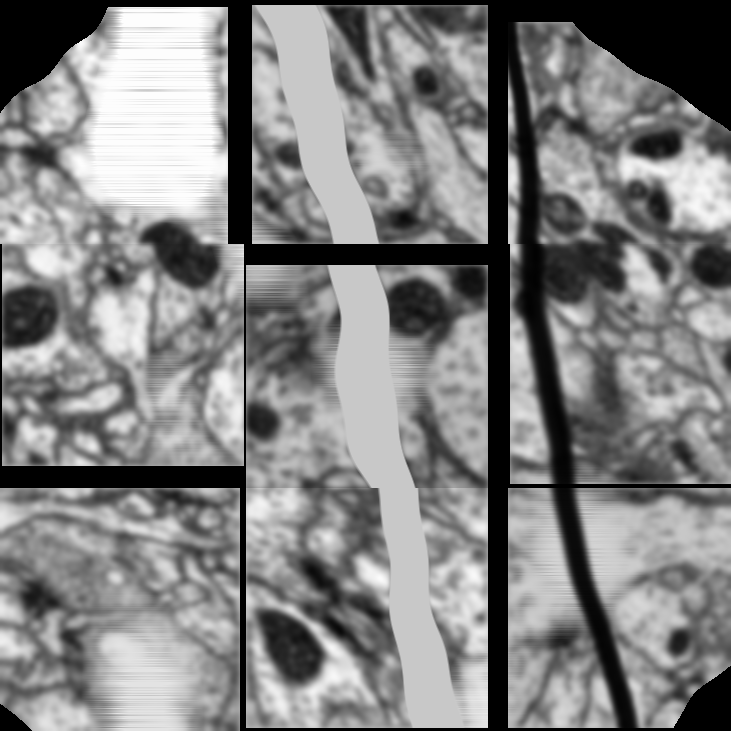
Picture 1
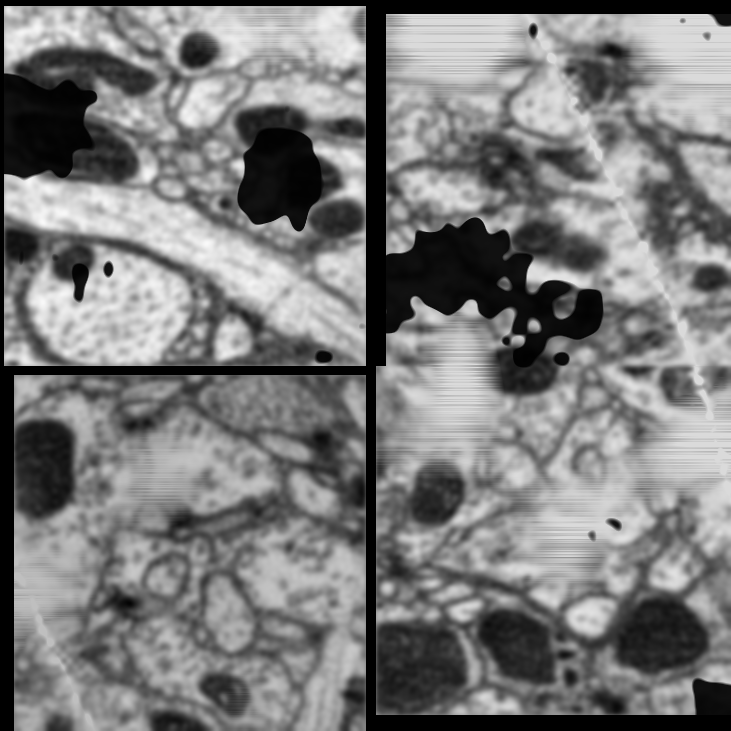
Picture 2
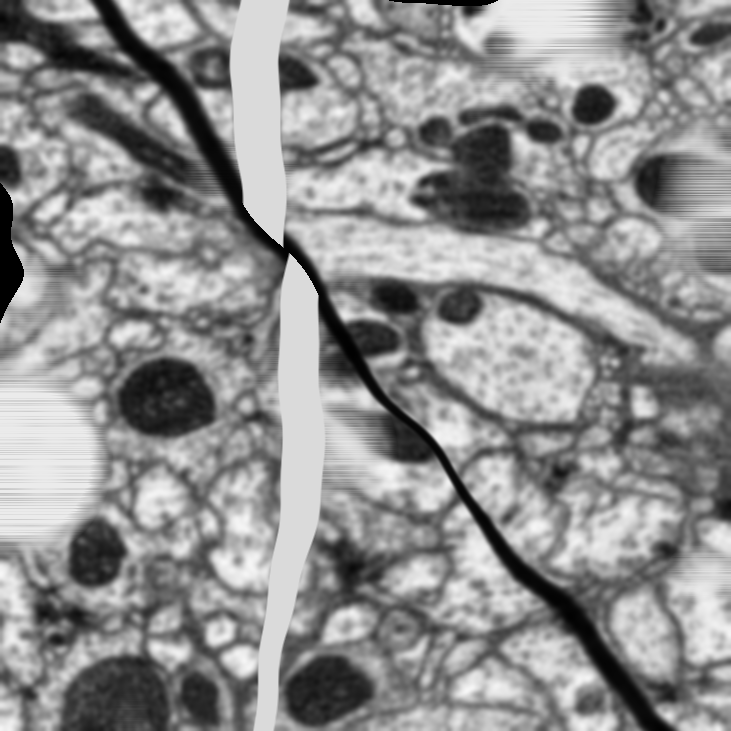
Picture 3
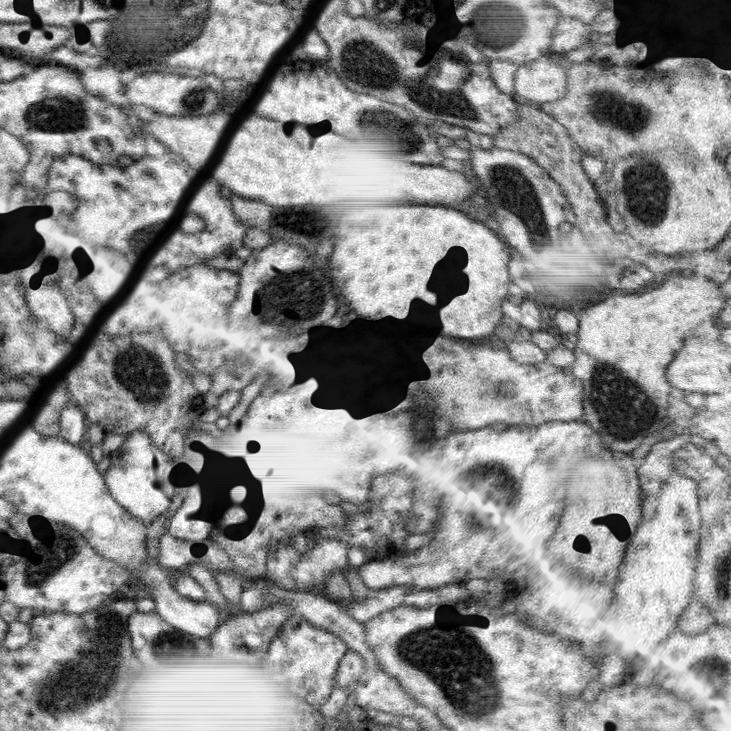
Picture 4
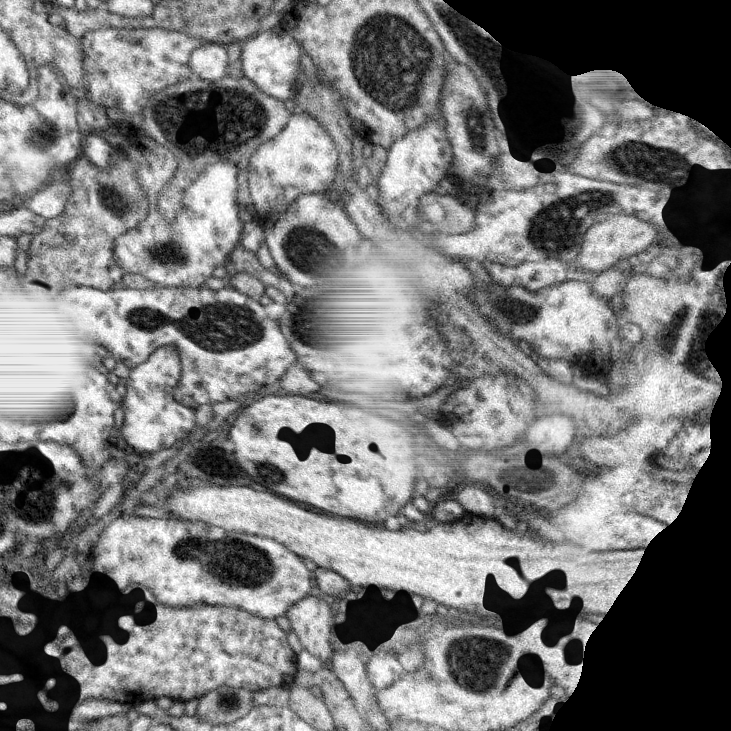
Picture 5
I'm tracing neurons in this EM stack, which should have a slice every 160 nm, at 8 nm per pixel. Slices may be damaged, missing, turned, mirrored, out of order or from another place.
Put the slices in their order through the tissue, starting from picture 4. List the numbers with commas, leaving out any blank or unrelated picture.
4, 1, 3, 2, 5

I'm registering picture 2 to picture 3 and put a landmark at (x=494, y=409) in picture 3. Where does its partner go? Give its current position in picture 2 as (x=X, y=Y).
(x=65, y=351)

